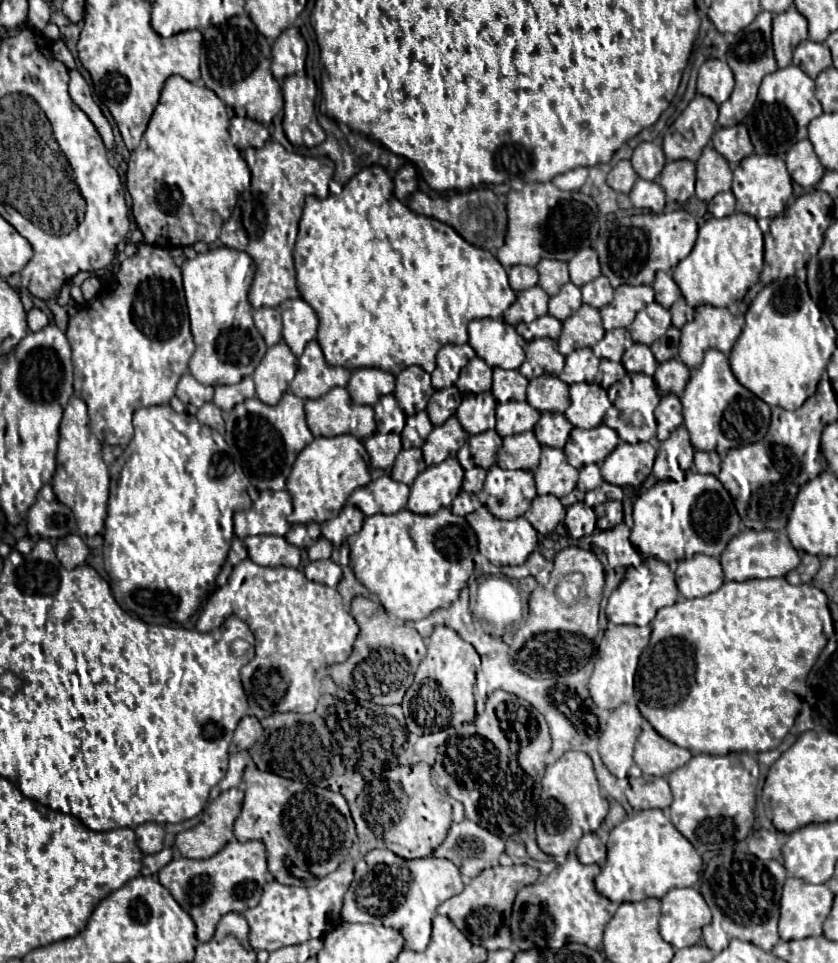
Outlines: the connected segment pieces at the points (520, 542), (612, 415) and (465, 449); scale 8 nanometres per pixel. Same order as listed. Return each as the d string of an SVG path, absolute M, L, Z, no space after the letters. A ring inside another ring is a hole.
M480 506L478 510L474 510L472 514L466 516L468 524L472 526L472 530L478 536L478 550L480 554L484 554L492 564L496 566L516 566L516 564L524 564L526 558L536 550L538 546L538 532L532 528L532 524L526 518L514 518L514 520L500 520L496 516L492 516L484 506Z
M628 374L624 380L620 380L608 388L608 398L610 398L612 406L606 412L604 424L610 426L612 430L616 430L620 440L624 440L628 444L636 444L636 442L648 442L648 440L656 438L654 408L660 402L660 394L658 394L654 378L650 378L646 374Z
M486 430L482 434L470 436L457 452L456 457L464 468L480 466L488 470L490 466L496 464L496 454L500 446L502 446L502 438L496 434L496 430Z

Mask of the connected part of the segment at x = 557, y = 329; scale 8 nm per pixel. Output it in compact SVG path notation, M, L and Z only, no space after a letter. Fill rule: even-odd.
M542 316L542 318L536 318L534 322L530 324L518 324L516 326L520 336L526 341L534 340L534 338L552 338L552 340L558 340L560 332L562 332L562 322L556 320L554 316Z

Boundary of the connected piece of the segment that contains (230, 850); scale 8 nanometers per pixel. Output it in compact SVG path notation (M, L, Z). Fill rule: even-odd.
M260 840L228 842L216 856L208 860L174 858L160 870L160 884L180 902L196 924L196 936L200 942L208 942L214 936L218 920L228 912L242 914L260 902L262 888L266 884L266 850Z

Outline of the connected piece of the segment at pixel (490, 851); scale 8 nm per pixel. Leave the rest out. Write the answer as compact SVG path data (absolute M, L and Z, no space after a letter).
M464 820L452 824L446 840L432 854L434 858L452 860L468 878L478 876L484 868L496 866L498 856L504 852L504 840L478 824Z

